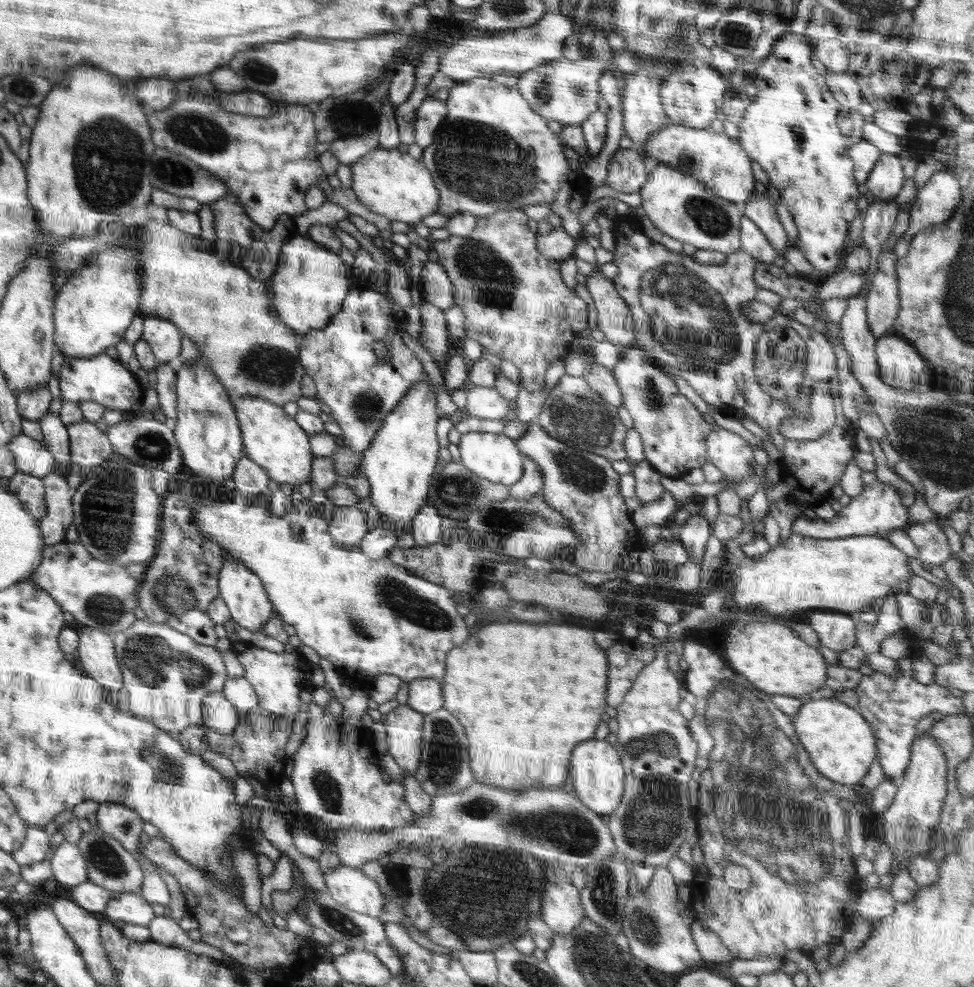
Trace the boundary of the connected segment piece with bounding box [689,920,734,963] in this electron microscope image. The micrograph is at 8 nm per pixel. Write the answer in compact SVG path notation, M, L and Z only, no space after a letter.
M695 920L690 926L691 935L696 943L698 952L704 961L721 963L732 962L733 954L728 947L721 941L721 938L709 928Z

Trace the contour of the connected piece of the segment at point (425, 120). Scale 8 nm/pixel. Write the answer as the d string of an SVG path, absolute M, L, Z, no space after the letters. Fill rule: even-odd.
M429 97L417 110L415 120L415 143L426 149L434 142L434 136L441 122L446 118L447 104L442 100Z

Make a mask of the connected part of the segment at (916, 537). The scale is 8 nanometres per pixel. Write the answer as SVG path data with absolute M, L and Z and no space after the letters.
M934 519L922 524L911 523L906 531L918 548L917 559L922 562L922 568L926 571L935 566L942 566L953 555L945 532L940 530Z

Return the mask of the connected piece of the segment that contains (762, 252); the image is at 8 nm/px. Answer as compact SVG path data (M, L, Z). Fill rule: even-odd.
M743 214L740 219L740 244L741 249L749 252L757 261L772 263L779 255L766 235Z

